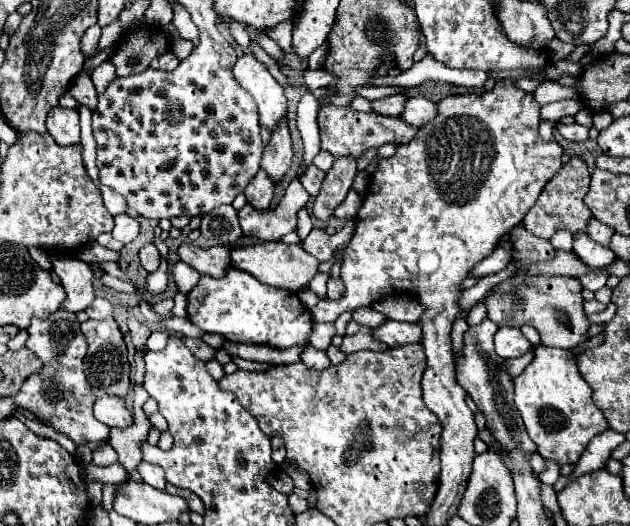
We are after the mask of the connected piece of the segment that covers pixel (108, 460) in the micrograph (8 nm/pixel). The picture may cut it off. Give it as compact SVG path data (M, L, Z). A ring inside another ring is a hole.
M104 445L104 447L96 449L94 455L92 455L92 463L94 463L94 465L100 465L100 467L112 465L112 463L116 463L116 461L118 461L118 459L116 459L116 453L112 451L110 445Z

